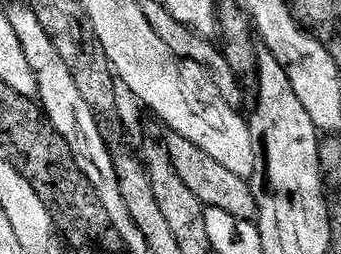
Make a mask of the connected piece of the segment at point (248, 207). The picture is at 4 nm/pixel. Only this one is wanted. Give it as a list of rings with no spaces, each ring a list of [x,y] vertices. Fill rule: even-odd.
[[[168,130],[167,136],[161,139],[165,153],[169,153],[169,161],[177,171],[177,177],[185,181],[185,185],[193,192],[193,197],[201,201],[204,208],[222,209],[232,217],[254,220],[257,216],[257,201],[255,200],[254,186],[248,180],[237,177],[237,173],[225,169],[225,165],[213,161],[205,149],[197,149],[189,137],[181,137],[181,133]]]

